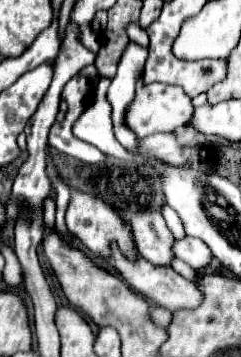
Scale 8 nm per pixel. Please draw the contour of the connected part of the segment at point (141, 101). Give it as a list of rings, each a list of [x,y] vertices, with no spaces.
[[[143,77],[137,81],[135,87],[135,97],[125,109],[125,125],[137,135],[137,137],[147,137],[151,133],[163,133],[163,131],[175,131],[179,127],[185,127],[187,121],[191,119],[193,105],[187,93],[181,87],[165,85],[165,83],[143,83]]]

